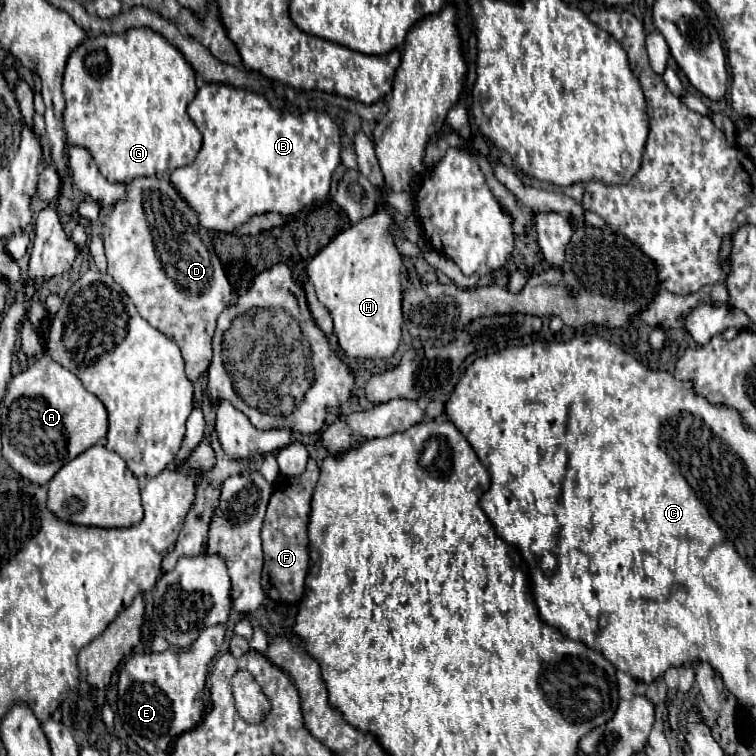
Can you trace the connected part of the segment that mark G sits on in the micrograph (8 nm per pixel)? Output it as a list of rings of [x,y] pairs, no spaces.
[[[130,29],[120,35],[84,39],[68,57],[62,89],[66,99],[64,129],[68,145],[88,149],[100,173],[110,183],[130,183],[136,177],[186,167],[202,147],[202,135],[186,113],[188,103],[196,95],[194,71],[182,53],[152,29]]]

